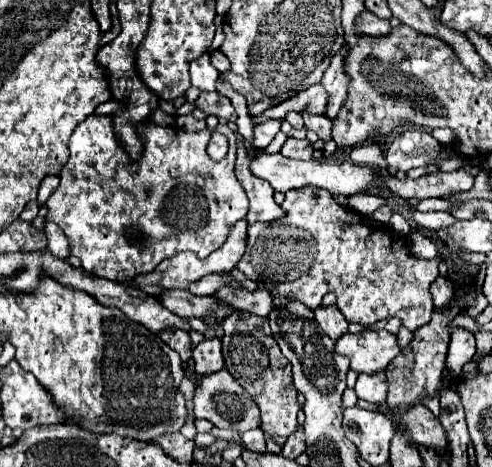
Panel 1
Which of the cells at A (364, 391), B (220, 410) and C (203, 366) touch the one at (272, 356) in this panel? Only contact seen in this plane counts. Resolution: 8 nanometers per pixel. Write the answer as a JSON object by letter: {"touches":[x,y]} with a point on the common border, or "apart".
{"A":"apart","B":{"touches":[246,393]},"C":{"touches":[222,353]}}

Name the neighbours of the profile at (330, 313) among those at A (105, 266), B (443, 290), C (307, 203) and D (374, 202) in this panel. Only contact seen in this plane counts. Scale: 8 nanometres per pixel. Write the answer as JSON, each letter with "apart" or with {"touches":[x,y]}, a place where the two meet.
{"A":"apart","B":"apart","C":{"touches":[342,313]},"D":"apart"}

